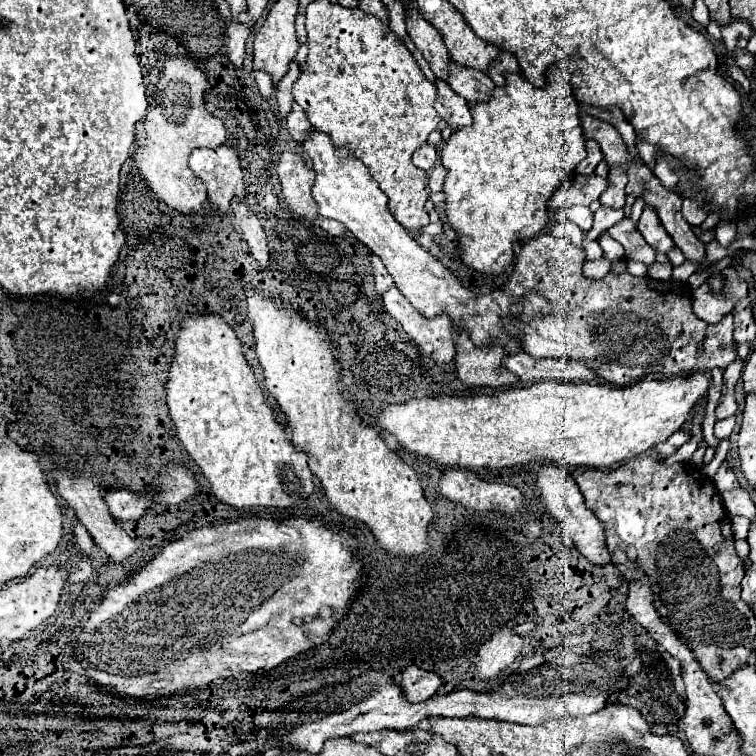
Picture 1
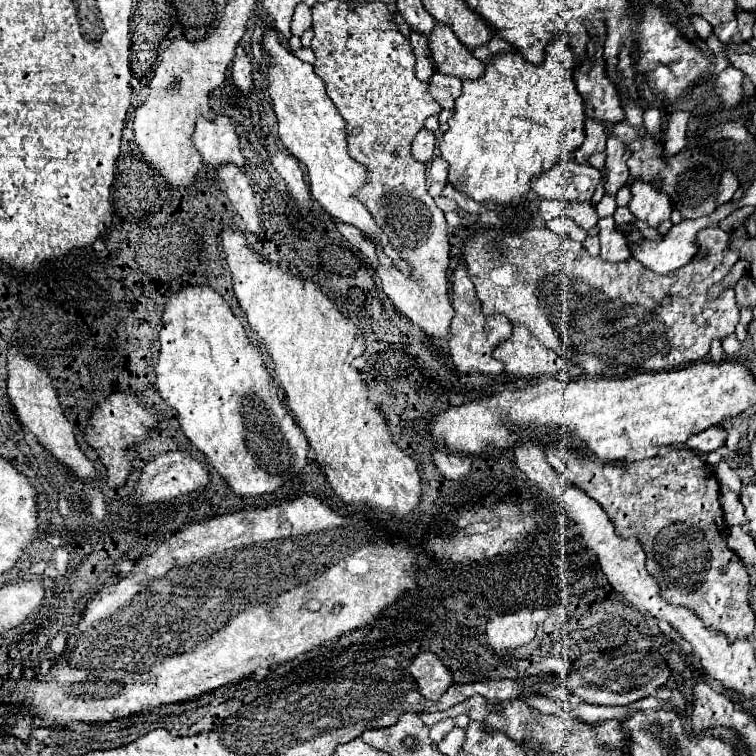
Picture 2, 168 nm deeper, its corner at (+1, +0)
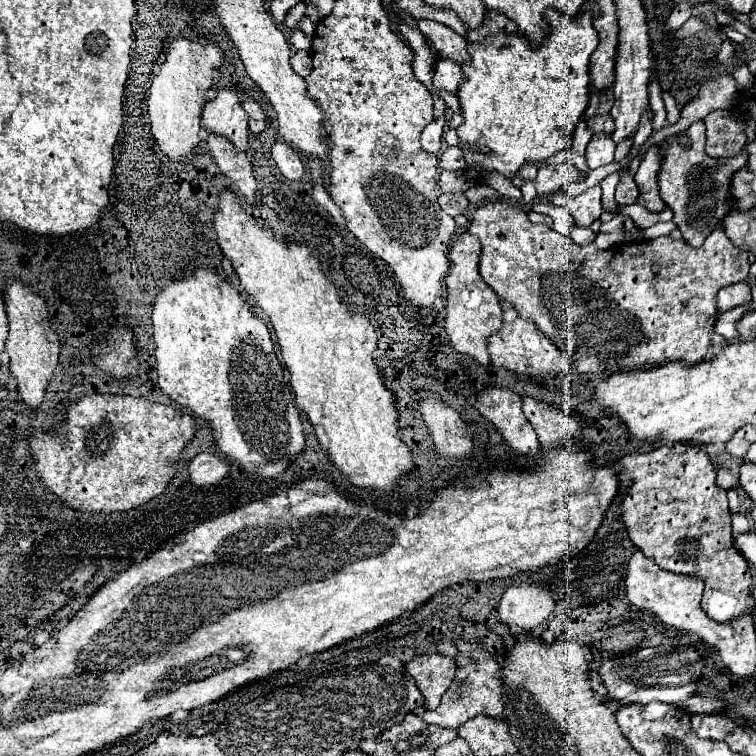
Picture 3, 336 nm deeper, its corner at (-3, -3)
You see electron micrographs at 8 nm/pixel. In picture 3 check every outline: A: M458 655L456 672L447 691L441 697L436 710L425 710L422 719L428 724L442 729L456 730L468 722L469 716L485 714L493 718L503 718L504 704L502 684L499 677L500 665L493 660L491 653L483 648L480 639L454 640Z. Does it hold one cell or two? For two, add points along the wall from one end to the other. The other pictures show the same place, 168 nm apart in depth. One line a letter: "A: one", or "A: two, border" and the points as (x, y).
A: one

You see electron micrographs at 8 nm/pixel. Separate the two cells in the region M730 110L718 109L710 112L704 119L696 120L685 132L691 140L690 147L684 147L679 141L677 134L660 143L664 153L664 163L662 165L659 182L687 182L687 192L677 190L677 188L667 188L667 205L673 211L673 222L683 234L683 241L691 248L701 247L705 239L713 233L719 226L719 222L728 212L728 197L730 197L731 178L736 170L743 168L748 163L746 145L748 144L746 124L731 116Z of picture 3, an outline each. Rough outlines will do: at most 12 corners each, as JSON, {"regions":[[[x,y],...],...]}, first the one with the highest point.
{"regions":[[[718,109],[704,118],[706,153],[729,160],[746,149],[746,124]],[[706,124],[660,143],[659,182],[673,222],[701,247],[728,212],[731,178],[747,150],[729,160],[706,153]]]}

